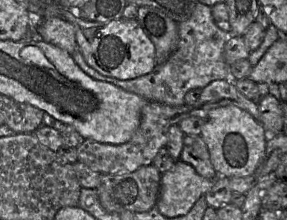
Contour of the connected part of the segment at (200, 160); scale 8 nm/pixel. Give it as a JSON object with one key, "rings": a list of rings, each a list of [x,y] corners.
{"rings":[[[185,135],[184,146],[180,160],[194,167],[196,172],[204,178],[217,180],[219,174],[215,170],[207,145],[199,135]]]}

